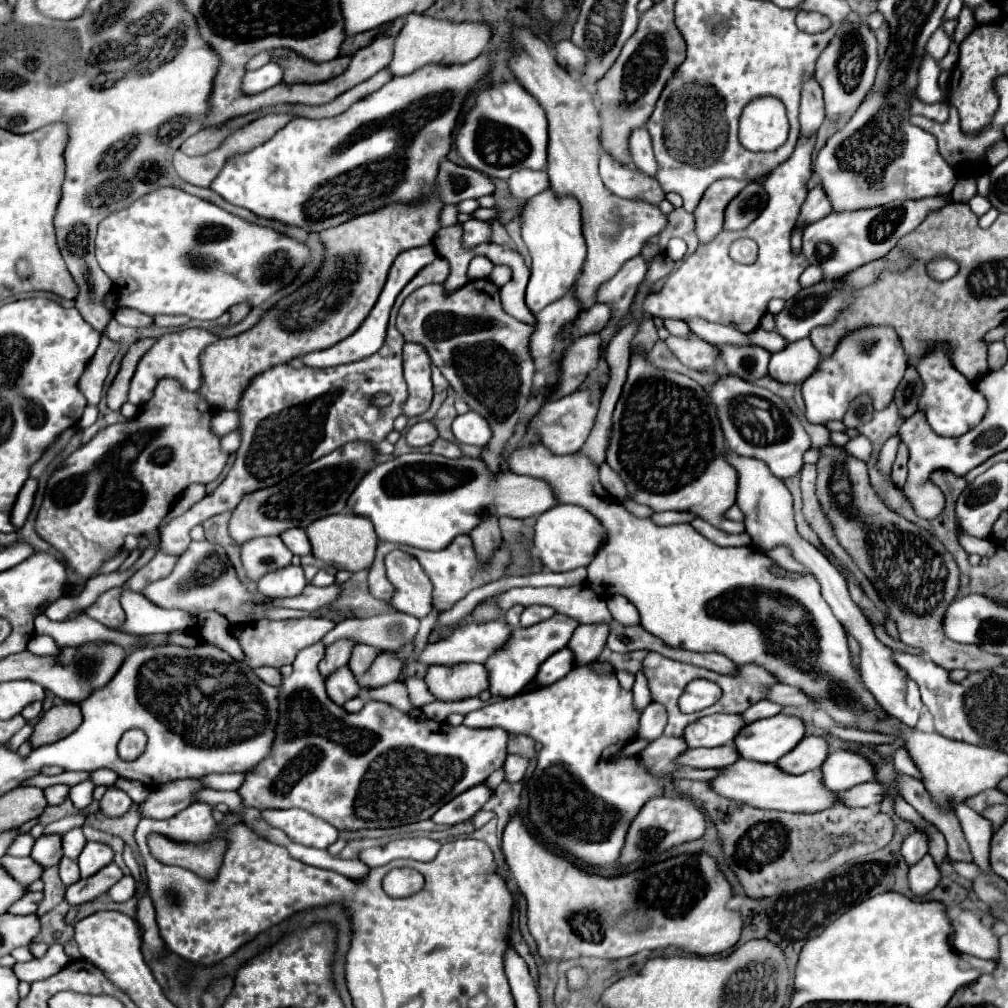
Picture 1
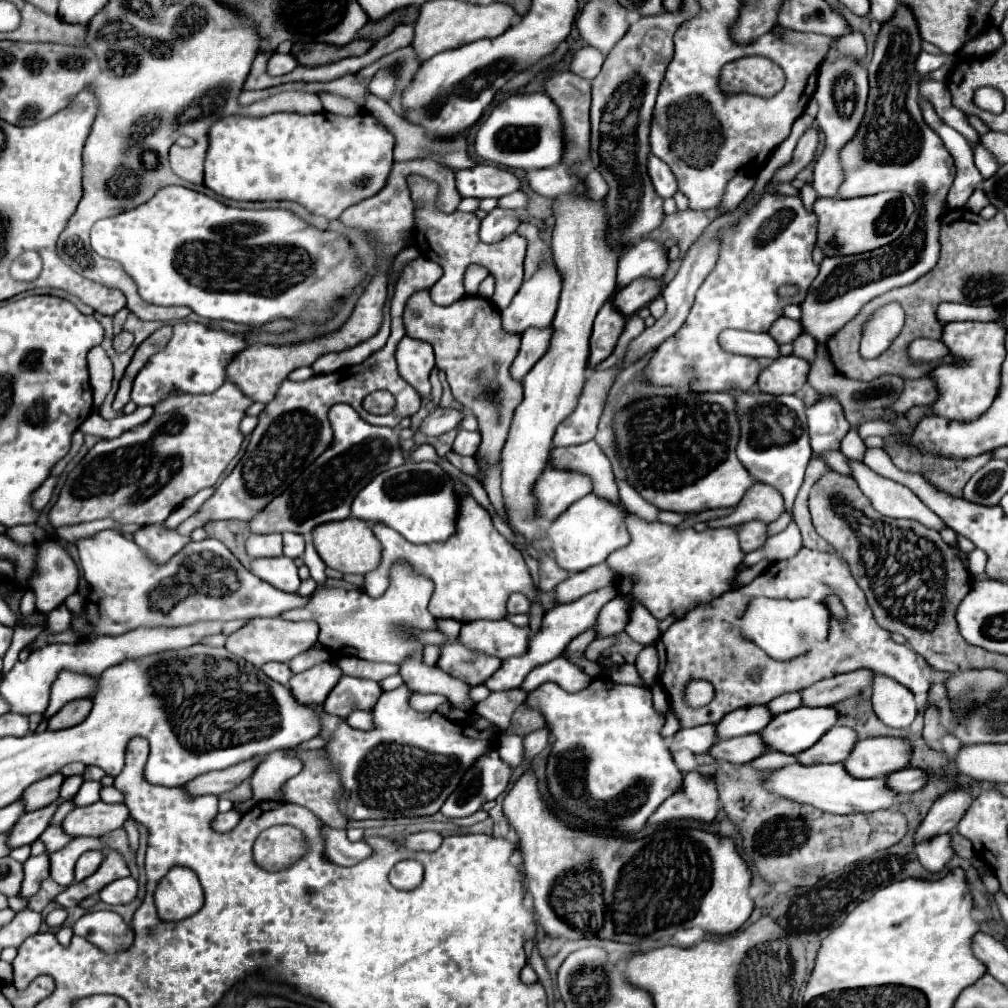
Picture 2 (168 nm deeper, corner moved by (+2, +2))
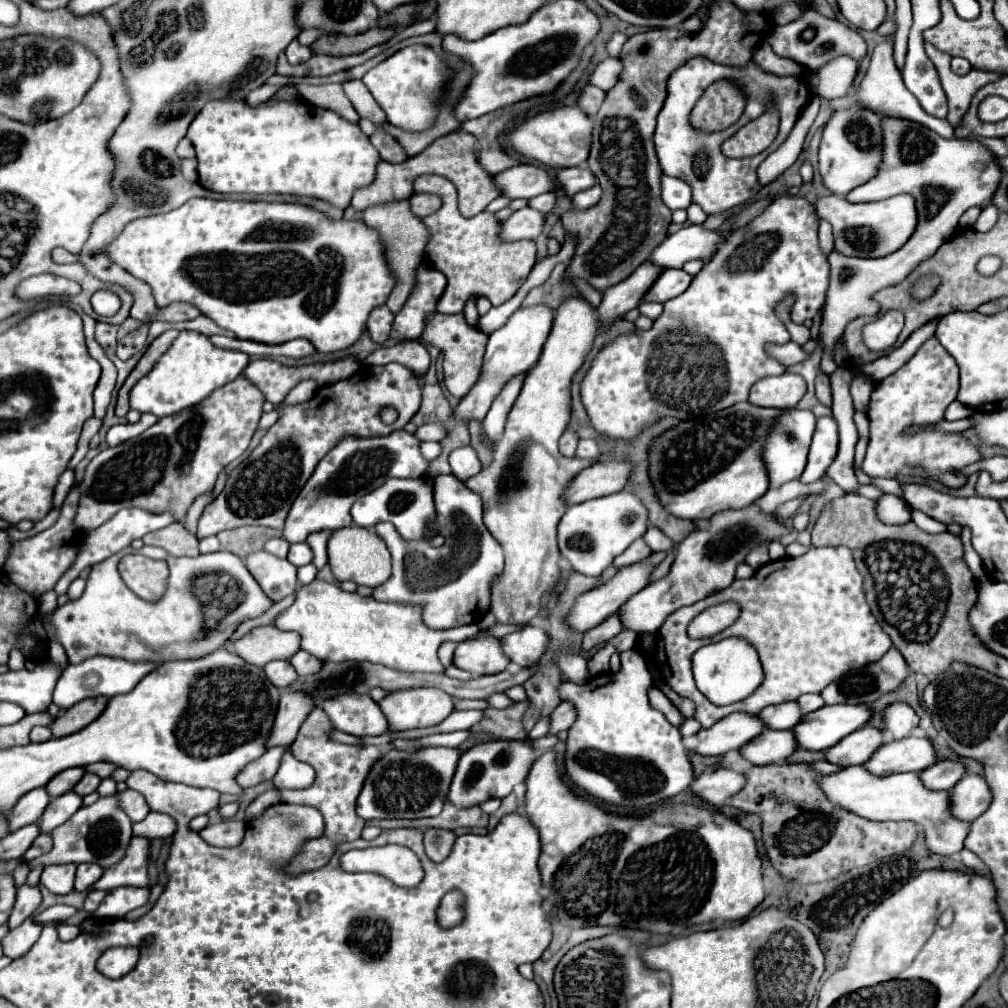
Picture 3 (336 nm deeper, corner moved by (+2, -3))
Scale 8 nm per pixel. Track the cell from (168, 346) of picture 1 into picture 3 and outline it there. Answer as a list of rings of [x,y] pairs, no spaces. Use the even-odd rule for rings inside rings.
[[[180,331],[178,339],[158,359],[148,375],[144,375],[130,391],[130,407],[140,413],[152,413],[156,417],[174,415],[186,407],[198,405],[216,387],[222,387],[236,379],[248,365],[248,355],[240,351],[220,349],[210,343],[206,335],[194,331]]]

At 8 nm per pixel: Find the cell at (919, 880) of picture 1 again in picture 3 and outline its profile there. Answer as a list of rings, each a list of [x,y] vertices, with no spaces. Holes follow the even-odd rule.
[[[854,765],[842,769],[840,773],[822,777],[820,787],[830,801],[872,821],[892,821],[894,815],[912,817],[912,821],[918,821],[924,827],[926,843],[932,853],[950,857],[960,853],[964,847],[964,839],[968,835],[970,823],[956,819],[950,813],[948,791],[926,789],[920,779],[920,773],[896,773],[896,775],[880,777],[866,771],[862,765]]]

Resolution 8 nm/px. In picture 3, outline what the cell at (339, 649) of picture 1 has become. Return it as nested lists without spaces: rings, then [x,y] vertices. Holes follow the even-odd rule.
[[[282,691],[280,695],[280,705],[274,717],[274,727],[266,739],[266,747],[274,745],[290,745],[296,735],[300,725],[304,723],[306,715],[314,709],[314,703],[310,695],[300,695],[300,691]]]

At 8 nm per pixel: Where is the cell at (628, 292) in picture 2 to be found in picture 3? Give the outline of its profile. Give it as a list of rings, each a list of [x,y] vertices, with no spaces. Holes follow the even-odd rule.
[[[670,269],[662,271],[662,275],[656,279],[656,283],[650,287],[650,291],[644,295],[644,301],[658,301],[666,303],[668,299],[678,297],[684,293],[692,283],[692,275],[688,275],[682,269]]]

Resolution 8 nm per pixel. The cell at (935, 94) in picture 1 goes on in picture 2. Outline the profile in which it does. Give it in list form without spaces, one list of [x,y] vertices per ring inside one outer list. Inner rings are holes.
[[[920,98],[920,110],[922,110],[924,122],[940,134],[940,138],[944,140],[948,152],[954,158],[956,178],[950,186],[950,192],[948,192],[946,200],[948,200],[948,206],[952,210],[962,208],[966,204],[966,200],[970,198],[970,194],[976,190],[976,186],[982,182],[982,176],[974,166],[972,148],[968,146],[968,142],[964,140],[962,134],[958,134],[954,128],[940,122],[938,114],[934,114],[934,108],[930,106],[930,102],[926,102],[926,98]]]

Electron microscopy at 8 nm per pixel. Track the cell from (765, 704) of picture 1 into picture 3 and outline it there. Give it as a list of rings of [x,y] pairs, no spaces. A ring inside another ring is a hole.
[[[802,695],[802,697],[798,697],[798,703],[804,713],[812,713],[824,705],[824,699],[822,699],[822,695]]]

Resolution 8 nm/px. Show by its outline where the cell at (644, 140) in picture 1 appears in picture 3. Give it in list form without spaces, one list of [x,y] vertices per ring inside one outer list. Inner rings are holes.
[[[664,175],[662,177],[662,201],[670,211],[688,209],[692,205],[692,191],[686,181]]]

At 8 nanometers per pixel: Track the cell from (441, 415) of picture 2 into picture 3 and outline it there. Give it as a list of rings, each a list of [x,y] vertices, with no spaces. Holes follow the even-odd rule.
[[[544,305],[540,307],[528,307],[528,309],[518,309],[502,329],[494,331],[488,339],[488,345],[486,345],[486,353],[484,353],[484,363],[482,363],[482,373],[480,373],[480,379],[478,383],[470,389],[470,393],[460,401],[460,405],[456,407],[456,417],[458,419],[478,419],[482,421],[492,405],[492,401],[498,397],[498,393],[502,391],[502,387],[506,387],[506,383],[510,379],[514,379],[516,375],[522,375],[522,373],[528,373],[540,353],[542,353],[542,347],[546,343],[546,337],[550,333],[550,327],[552,327],[552,311]]]

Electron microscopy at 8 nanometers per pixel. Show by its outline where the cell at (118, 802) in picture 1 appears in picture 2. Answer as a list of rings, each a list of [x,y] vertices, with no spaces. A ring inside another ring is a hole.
[[[94,802],[84,808],[74,808],[62,822],[62,828],[70,836],[102,836],[110,830],[122,828],[130,812],[124,804]]]

